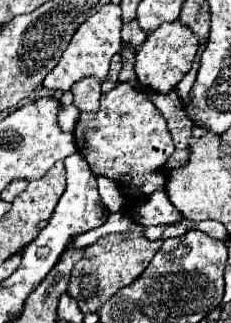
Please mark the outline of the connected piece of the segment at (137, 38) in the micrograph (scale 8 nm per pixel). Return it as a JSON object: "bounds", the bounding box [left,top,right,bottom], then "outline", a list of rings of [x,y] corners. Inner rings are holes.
{"bounds":[121,19,147,47],"outline":[[[133,19],[129,23],[123,23],[123,31],[121,33],[123,33],[123,41],[127,45],[131,45],[131,47],[139,47],[147,39],[147,33],[139,27],[137,19]]]}

